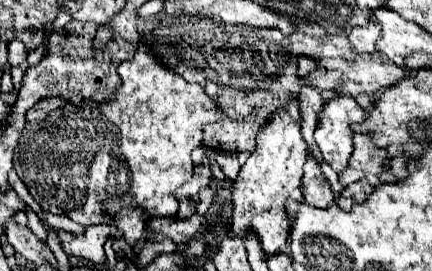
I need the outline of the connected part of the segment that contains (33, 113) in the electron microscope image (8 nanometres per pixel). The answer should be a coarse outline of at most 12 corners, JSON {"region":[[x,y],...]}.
{"region":[[48,97],[34,105],[28,121],[44,119],[52,109],[69,103],[62,97]]}

